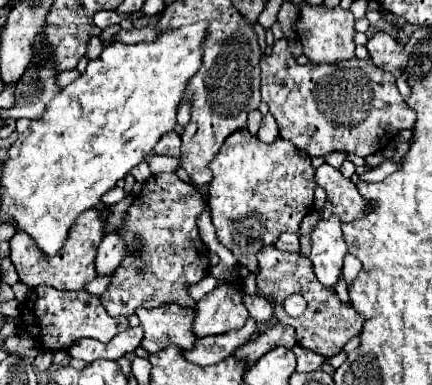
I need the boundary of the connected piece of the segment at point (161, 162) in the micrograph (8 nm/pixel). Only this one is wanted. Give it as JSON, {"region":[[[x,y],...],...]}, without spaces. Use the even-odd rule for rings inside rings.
{"region":[[[153,154],[151,160],[149,160],[149,166],[151,166],[153,174],[159,174],[159,172],[177,172],[181,168],[181,162],[179,162],[179,158]]]}

